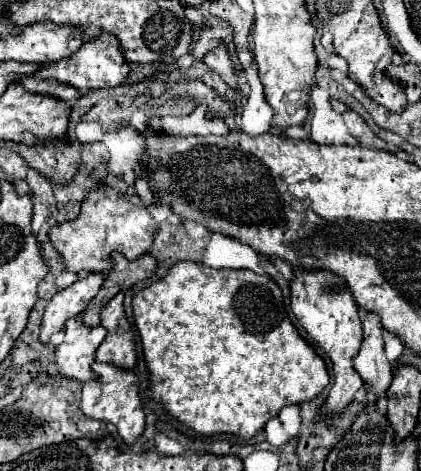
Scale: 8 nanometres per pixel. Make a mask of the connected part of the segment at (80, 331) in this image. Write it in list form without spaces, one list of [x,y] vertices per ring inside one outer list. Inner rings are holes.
[[[78,317],[66,321],[66,339],[56,347],[56,365],[62,377],[76,379],[80,383],[92,381],[96,377],[90,369],[94,363],[94,351],[102,343],[104,327],[84,327]]]

